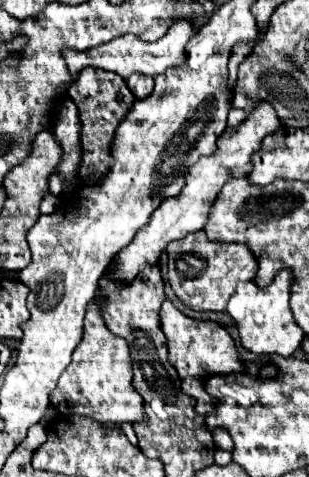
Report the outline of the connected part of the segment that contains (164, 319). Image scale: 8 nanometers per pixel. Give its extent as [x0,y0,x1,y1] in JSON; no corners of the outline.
[160,300,244,416]

